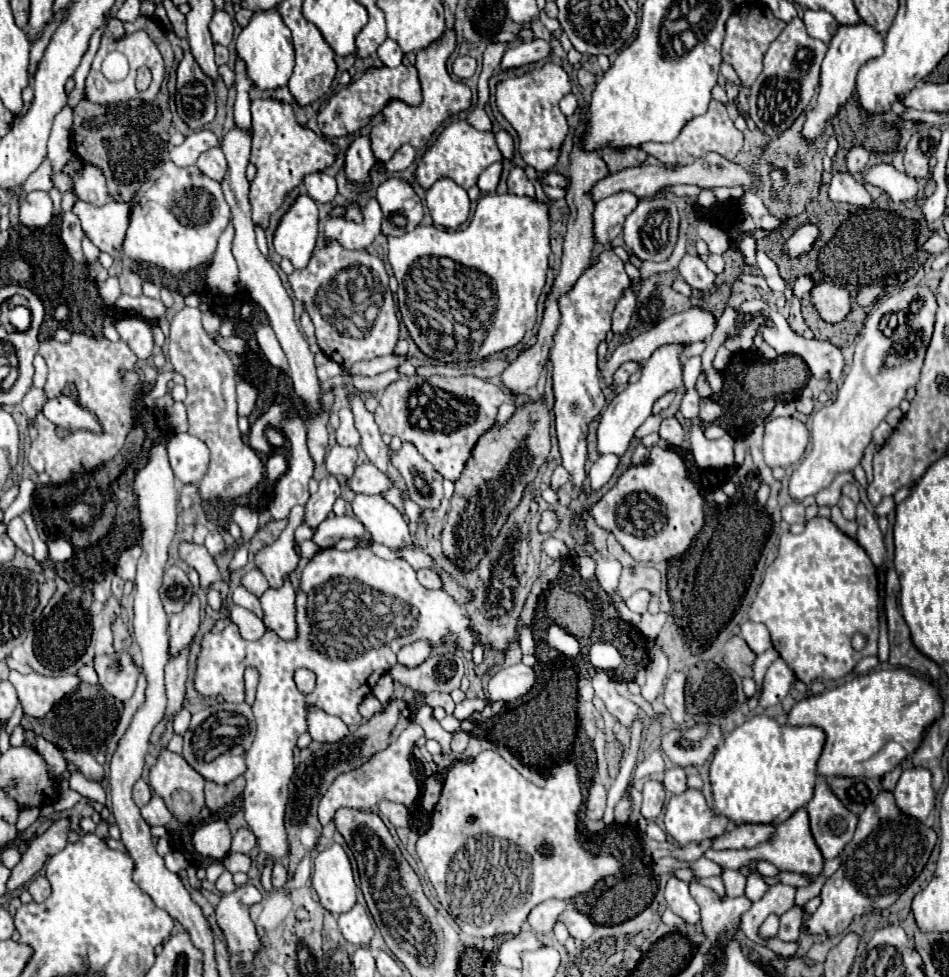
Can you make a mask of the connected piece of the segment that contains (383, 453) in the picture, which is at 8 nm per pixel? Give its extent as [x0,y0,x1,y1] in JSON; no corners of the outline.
[348,394,390,478]

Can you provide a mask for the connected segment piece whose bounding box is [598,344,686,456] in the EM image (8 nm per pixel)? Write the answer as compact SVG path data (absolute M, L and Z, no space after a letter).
M666 344L660 346L648 362L644 362L642 374L634 384L628 384L622 392L614 396L614 400L608 404L606 412L600 416L600 426L598 426L598 452L600 454L618 454L622 456L640 424L650 416L652 404L664 396L666 392L676 392L682 388L682 350L686 344Z

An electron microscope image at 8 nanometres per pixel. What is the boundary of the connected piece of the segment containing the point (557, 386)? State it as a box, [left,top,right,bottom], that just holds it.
[550,248,630,484]

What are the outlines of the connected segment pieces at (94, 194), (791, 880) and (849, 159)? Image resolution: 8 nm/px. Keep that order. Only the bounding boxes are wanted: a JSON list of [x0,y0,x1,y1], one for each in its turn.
[[76,164,108,206],[764,872,808,886],[846,148,868,174]]

